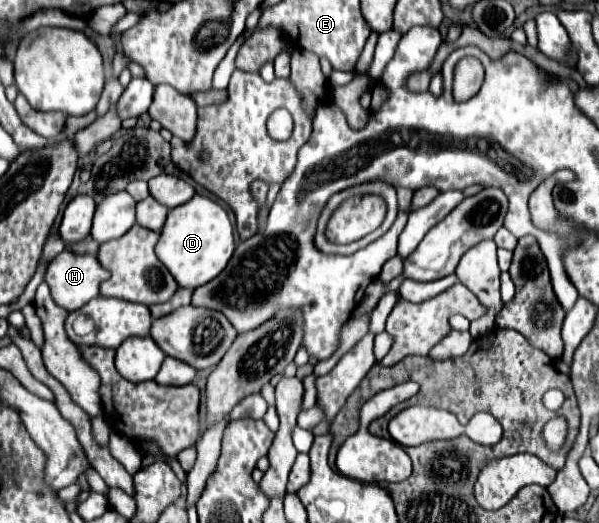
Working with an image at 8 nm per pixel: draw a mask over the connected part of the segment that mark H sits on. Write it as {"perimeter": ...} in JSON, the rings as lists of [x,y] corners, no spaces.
{"perimeter":[[[63,250],[63,254],[59,254],[59,258],[55,258],[55,262],[51,262],[51,270],[47,270],[47,274],[45,274],[45,282],[51,288],[51,296],[67,312],[79,310],[91,298],[99,296],[99,284],[107,278],[109,278],[109,270],[105,270],[99,264],[97,254],[75,254],[71,250]]]}

